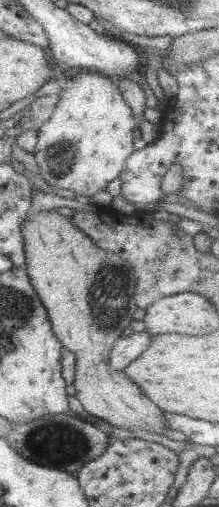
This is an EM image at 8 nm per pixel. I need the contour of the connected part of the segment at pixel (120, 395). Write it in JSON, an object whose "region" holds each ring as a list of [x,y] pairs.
{"region":[[[45,210],[36,214],[29,212],[22,226],[27,276],[46,308],[54,335],[63,347],[75,355],[75,397],[80,400],[87,414],[118,429],[135,432],[145,429],[159,435],[169,429],[159,406],[152,404],[146,394],[122,370],[112,372],[109,368],[109,354],[116,342],[123,337],[124,328],[132,323],[132,314],[137,310],[137,278],[134,267],[120,255],[98,248],[84,231],[80,231],[72,223],[70,217],[64,217],[57,211]]]}

